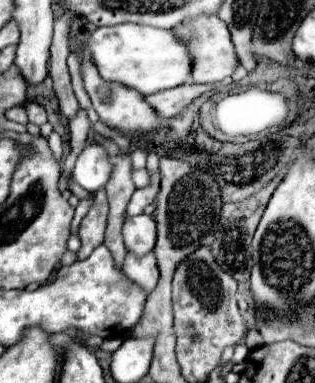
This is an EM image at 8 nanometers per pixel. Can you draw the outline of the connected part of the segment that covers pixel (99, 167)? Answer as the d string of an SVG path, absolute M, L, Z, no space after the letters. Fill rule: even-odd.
M87 144L81 156L77 158L73 178L79 186L89 192L97 192L101 186L109 182L113 174L113 164L109 160L109 152L103 144Z

